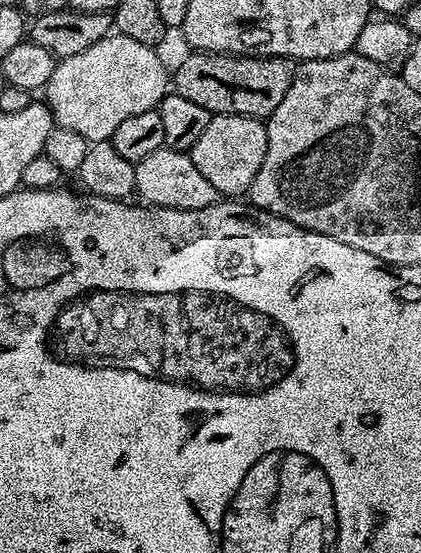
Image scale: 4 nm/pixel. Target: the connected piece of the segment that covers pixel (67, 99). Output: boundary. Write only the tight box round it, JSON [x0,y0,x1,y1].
[43,34,171,140]

